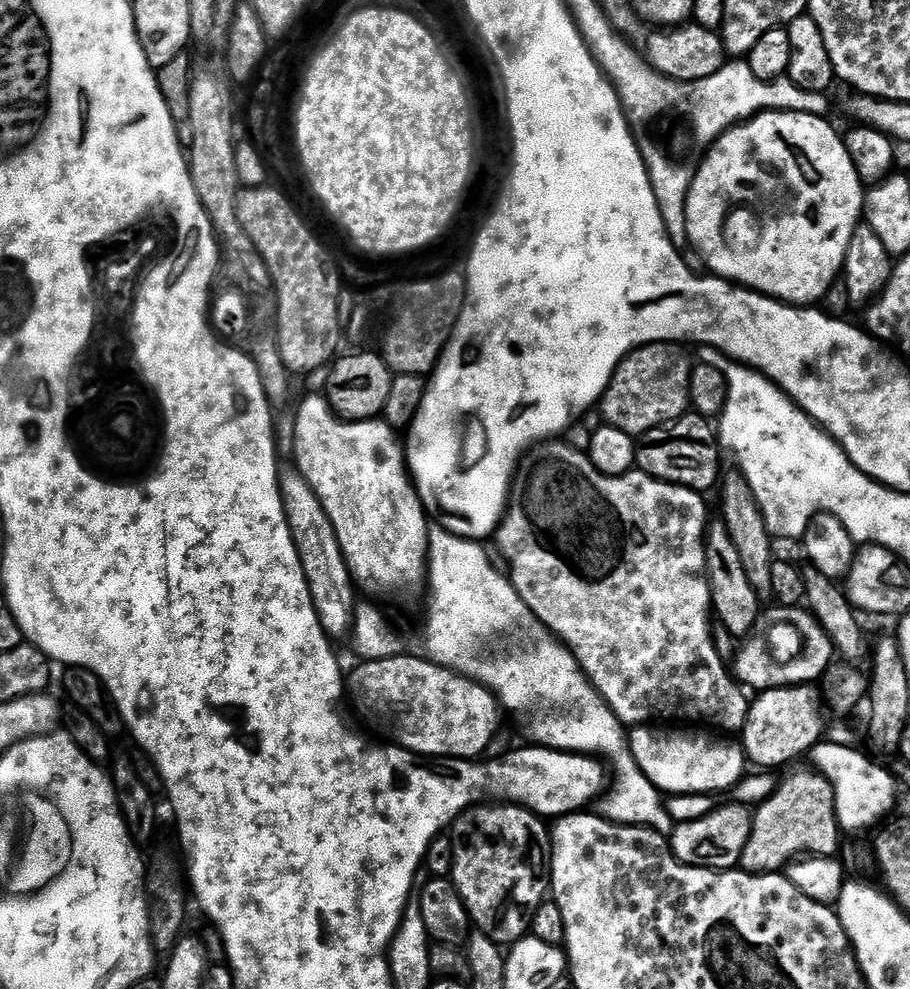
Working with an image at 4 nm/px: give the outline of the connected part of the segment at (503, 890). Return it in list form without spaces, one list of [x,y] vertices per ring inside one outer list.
[[[499,802],[489,808],[473,806],[454,825],[456,865],[451,881],[460,891],[471,923],[501,946],[512,946],[529,935],[534,914],[545,903],[552,883],[552,838],[550,828],[531,808],[515,802]]]

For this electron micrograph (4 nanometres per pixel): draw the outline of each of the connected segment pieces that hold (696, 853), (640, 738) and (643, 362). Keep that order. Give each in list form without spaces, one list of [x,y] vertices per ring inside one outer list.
[[[743,803],[728,804],[725,808],[713,807],[710,814],[698,818],[694,822],[676,824],[670,833],[672,853],[683,864],[693,864],[699,868],[718,868],[732,870],[743,861],[746,842],[752,833],[751,807]]]
[[[636,726],[630,732],[632,757],[638,762],[642,774],[646,774],[648,781],[660,789],[661,793],[677,796],[691,792],[717,794],[716,792],[724,792],[727,788],[735,789],[739,785],[749,771],[749,757],[743,743],[736,741],[735,744],[732,740],[735,739],[700,726]]]
[[[676,342],[647,344],[620,363],[598,405],[611,427],[640,438],[652,428],[679,420],[689,411],[694,360],[680,348],[683,347]]]

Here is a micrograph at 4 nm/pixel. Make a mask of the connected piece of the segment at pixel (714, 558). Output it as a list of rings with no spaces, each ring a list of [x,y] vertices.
[[[713,523],[706,533],[708,550],[708,583],[712,585],[712,606],[715,615],[728,632],[751,633],[762,613],[761,593],[752,584],[743,553],[733,538],[729,525]]]

